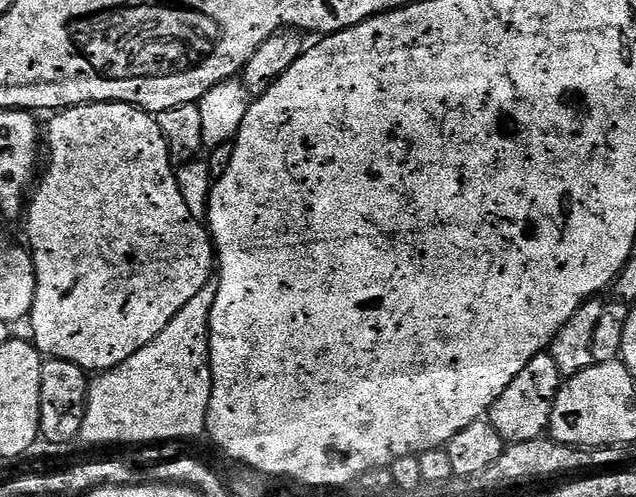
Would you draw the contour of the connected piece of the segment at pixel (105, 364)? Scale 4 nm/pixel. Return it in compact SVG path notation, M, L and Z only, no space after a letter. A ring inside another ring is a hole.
M83 103L80 107L67 107L52 116L53 119L43 131L43 143L49 147L49 160L44 160L43 175L45 180L32 188L31 198L24 212L25 235L29 238L27 250L33 256L33 272L35 273L35 297L33 308L29 310L27 326L33 330L31 342L42 356L51 359L71 361L82 367L87 373L109 371L115 365L123 365L131 353L139 353L143 345L147 345L179 313L183 308L198 298L197 291L205 287L209 279L209 262L214 262L215 247L211 235L203 226L198 216L187 209L187 201L183 201L183 193L179 193L175 160L169 155L169 146L159 129L156 118L150 112L133 107L130 103Z

